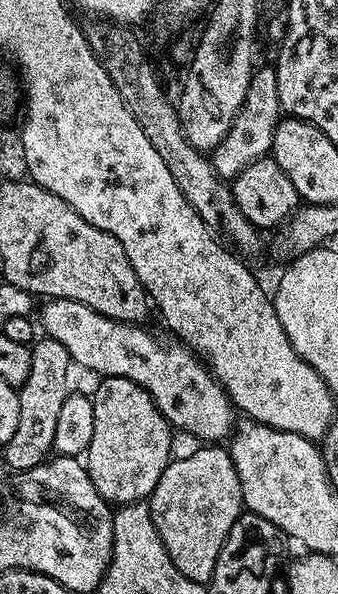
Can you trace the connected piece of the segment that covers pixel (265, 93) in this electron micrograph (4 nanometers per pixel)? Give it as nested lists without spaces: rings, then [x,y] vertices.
[[[260,66],[249,81],[247,100],[237,113],[229,133],[210,156],[211,166],[221,177],[234,177],[253,161],[270,156],[273,133],[281,118],[281,108],[277,97],[277,73],[274,66]]]

